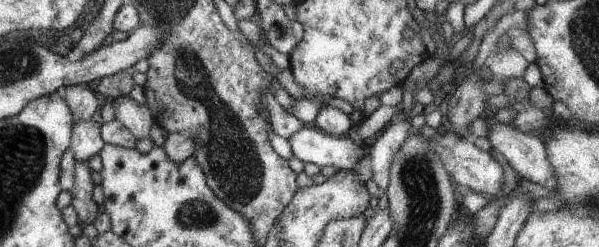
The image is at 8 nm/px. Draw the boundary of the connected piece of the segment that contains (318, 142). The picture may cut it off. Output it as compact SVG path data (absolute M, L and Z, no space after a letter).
M314 125L304 126L287 141L288 154L320 168L328 165L336 170L354 171L356 165L367 157L365 147L357 145L351 138L328 135Z

